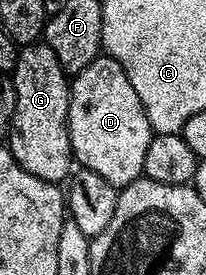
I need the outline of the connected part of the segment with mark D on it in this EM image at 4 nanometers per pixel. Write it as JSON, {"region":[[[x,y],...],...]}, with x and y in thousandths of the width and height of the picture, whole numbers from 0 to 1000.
{"region":[[[490,196],[413,255],[359,265],[340,313],[325,469],[359,593],[490,633],[568,691],[680,651],[743,484],[684,356],[665,356],[587,225]]]}

